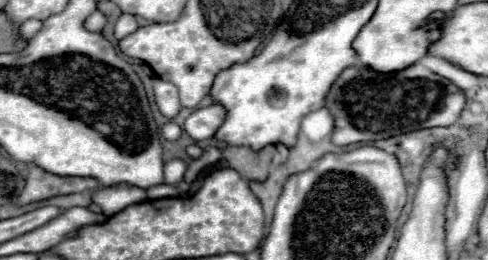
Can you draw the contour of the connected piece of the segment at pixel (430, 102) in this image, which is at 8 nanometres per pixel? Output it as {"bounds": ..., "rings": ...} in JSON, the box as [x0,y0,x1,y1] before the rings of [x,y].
{"bounds":[326,62,464,146],"rings":[[[420,62],[398,74],[374,74],[366,66],[346,68],[326,96],[326,108],[336,120],[332,142],[338,146],[376,142],[418,128],[450,126],[458,120],[464,102],[464,94],[454,84],[436,76]]]}

